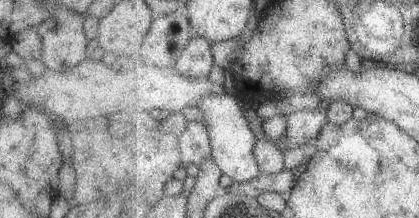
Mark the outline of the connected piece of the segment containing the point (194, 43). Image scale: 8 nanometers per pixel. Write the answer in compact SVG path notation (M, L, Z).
M195 34L179 56L176 70L188 78L207 78L215 64L212 47L209 40Z

